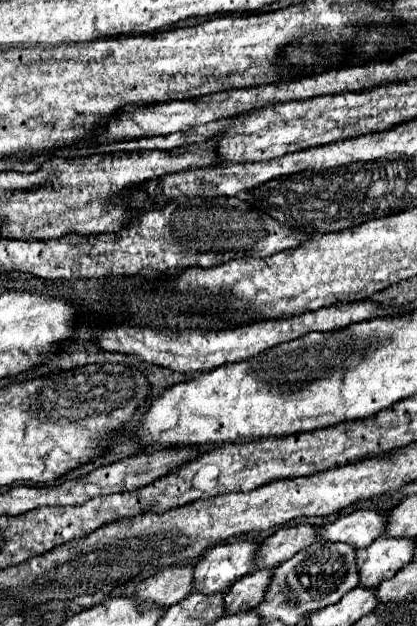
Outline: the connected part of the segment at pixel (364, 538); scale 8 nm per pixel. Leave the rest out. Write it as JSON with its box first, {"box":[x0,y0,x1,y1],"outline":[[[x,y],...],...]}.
{"box":[316,511,386,549],"outline":[[[354,511],[350,515],[338,517],[334,523],[326,527],[320,527],[316,535],[322,541],[332,541],[332,543],[340,541],[352,545],[354,549],[362,549],[384,533],[384,523],[386,523],[386,513]]]}

